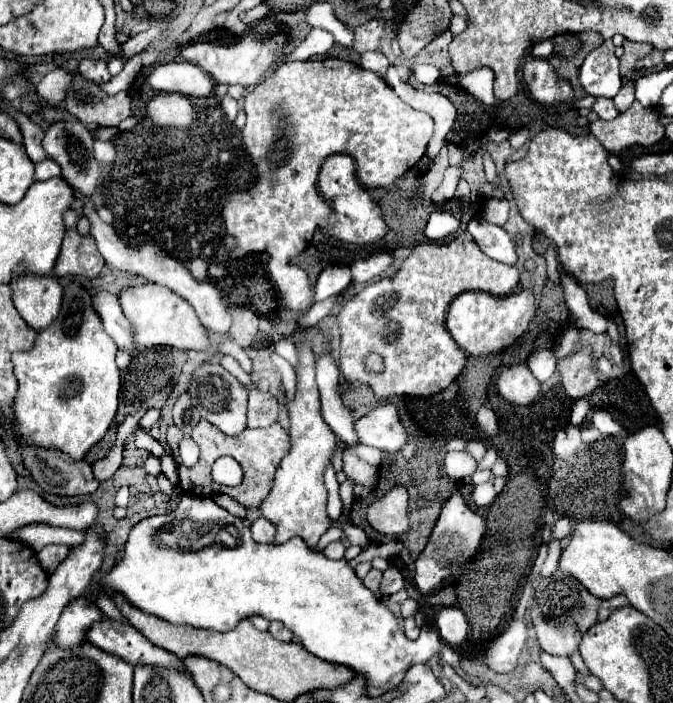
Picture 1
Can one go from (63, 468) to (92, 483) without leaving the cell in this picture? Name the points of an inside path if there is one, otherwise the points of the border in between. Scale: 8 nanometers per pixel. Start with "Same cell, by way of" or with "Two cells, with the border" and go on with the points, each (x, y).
Same cell, by way of (81, 485), (86, 489)

